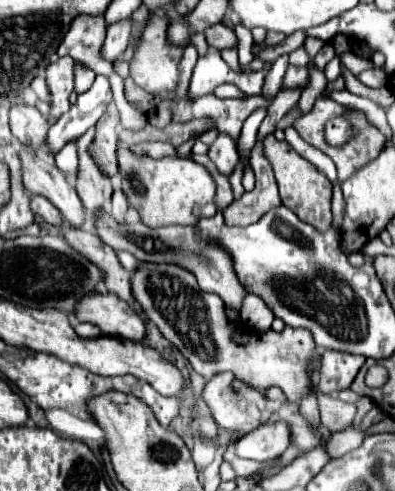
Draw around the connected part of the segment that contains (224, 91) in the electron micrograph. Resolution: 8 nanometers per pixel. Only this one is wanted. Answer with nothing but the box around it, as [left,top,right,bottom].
[214,83,248,99]

